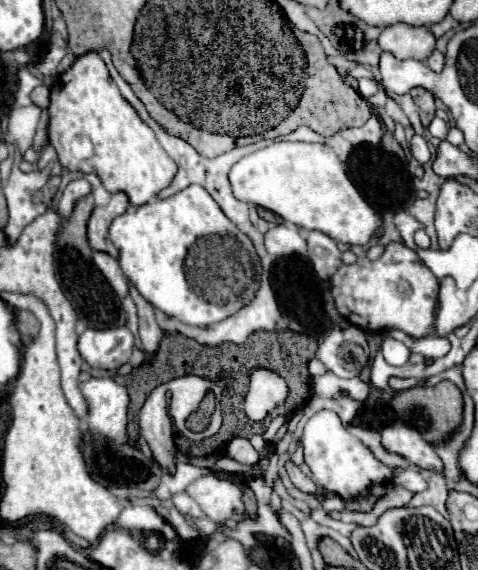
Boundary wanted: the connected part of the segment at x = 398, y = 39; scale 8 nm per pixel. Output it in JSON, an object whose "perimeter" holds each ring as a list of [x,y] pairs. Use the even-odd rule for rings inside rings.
{"perimeter":[[[395,24],[383,28],[379,36],[379,46],[399,60],[427,60],[427,56],[431,56],[431,52],[435,50],[435,36],[425,26],[413,28],[407,24]]]}

